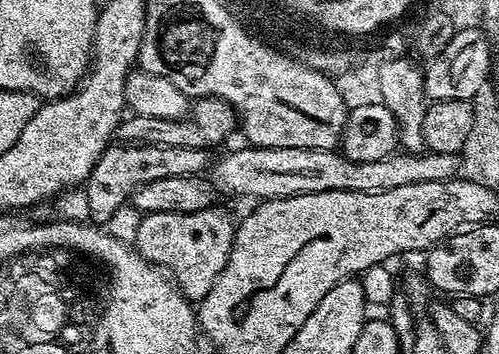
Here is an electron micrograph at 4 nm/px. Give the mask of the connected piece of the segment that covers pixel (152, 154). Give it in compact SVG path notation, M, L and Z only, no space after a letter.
M114 143L105 149L99 162L95 162L83 185L88 219L98 226L108 225L109 219L119 209L126 207L133 193L147 186L147 182L156 182L158 178L199 176L210 164L210 153L204 148L164 148L158 144Z

